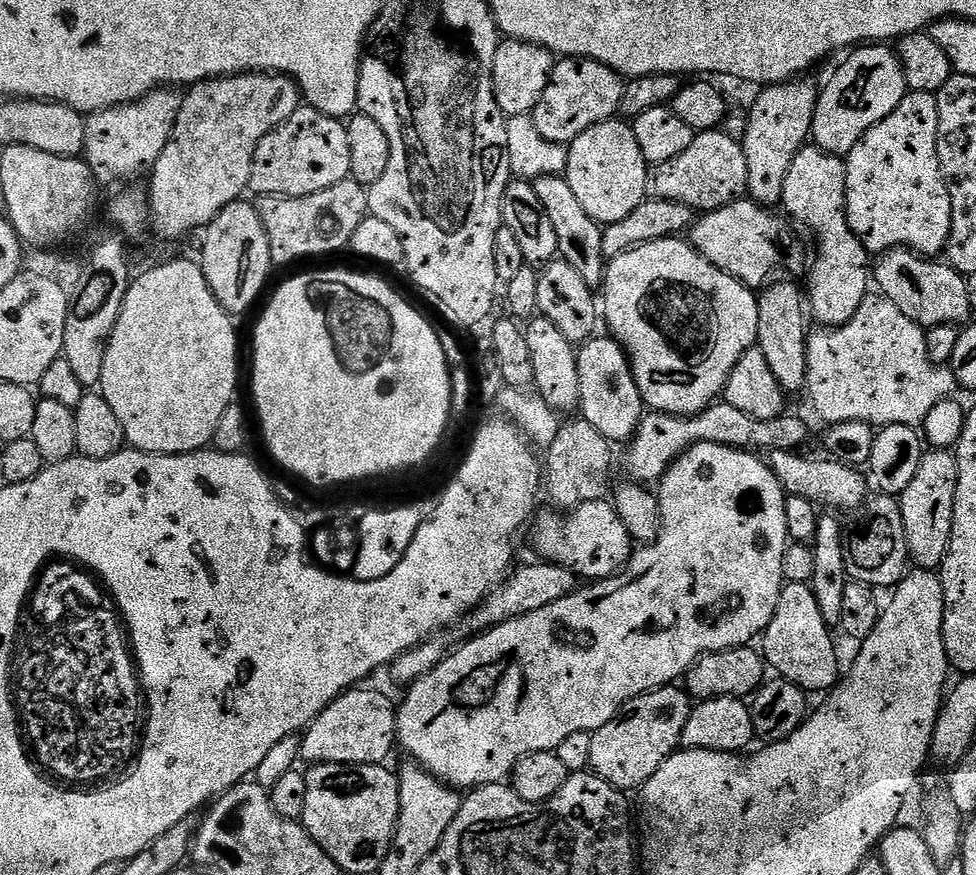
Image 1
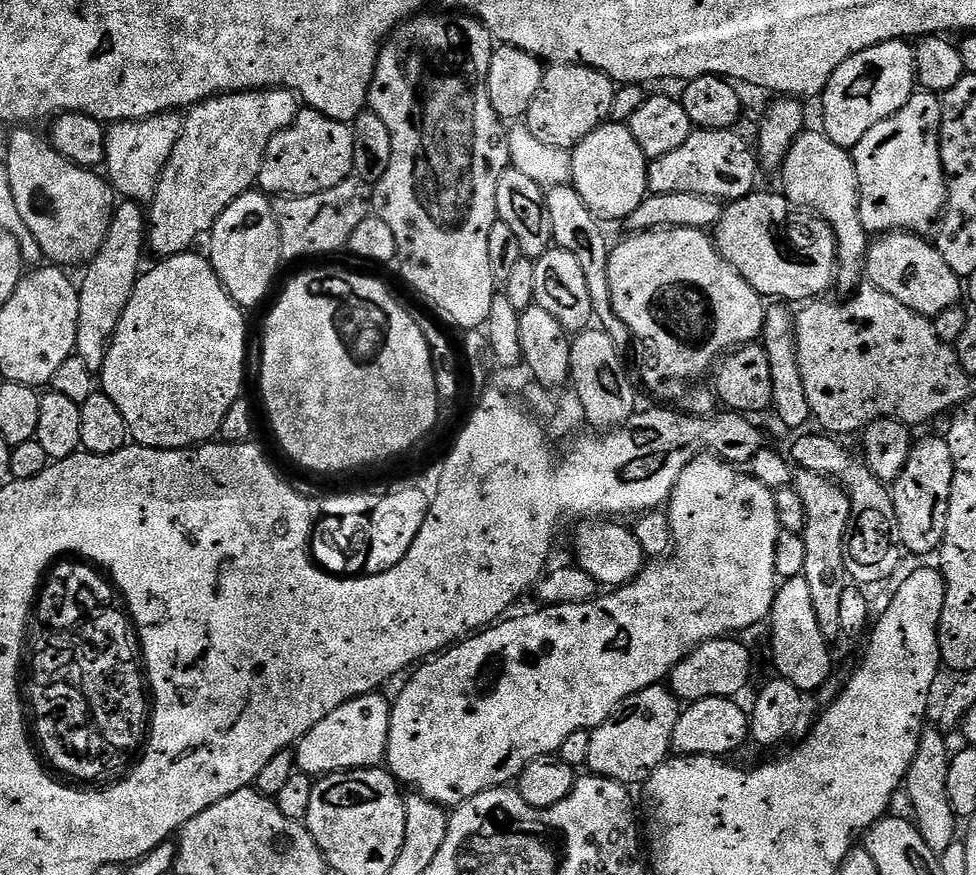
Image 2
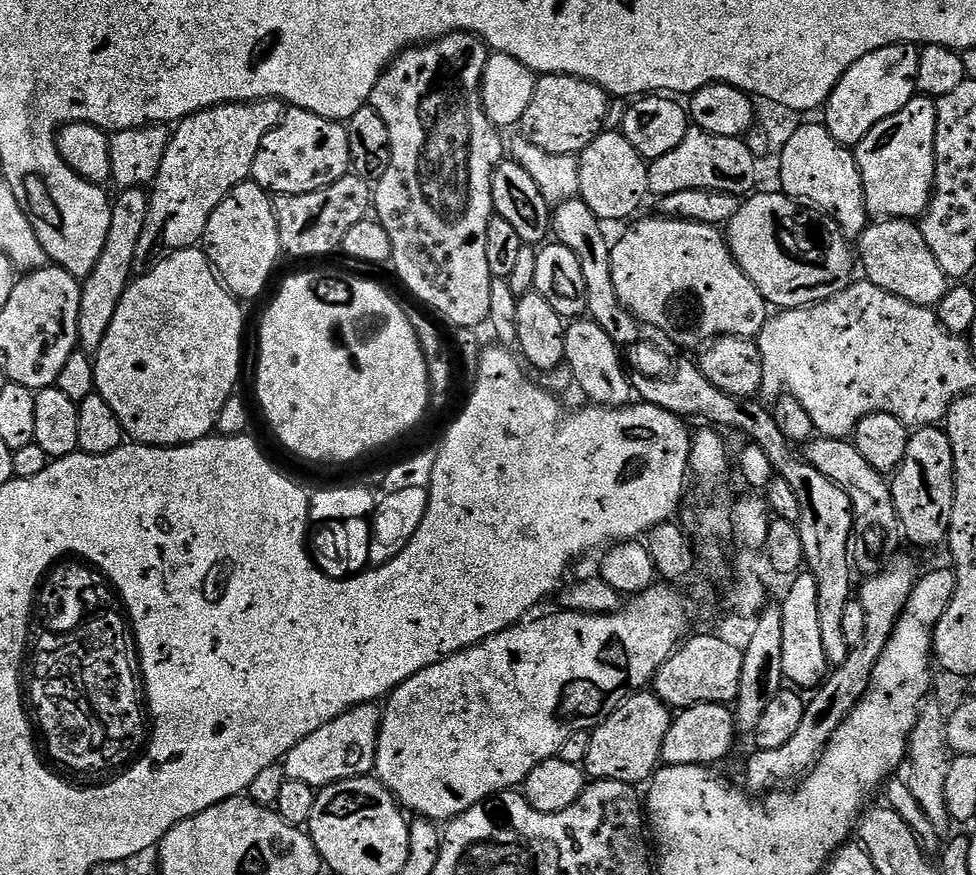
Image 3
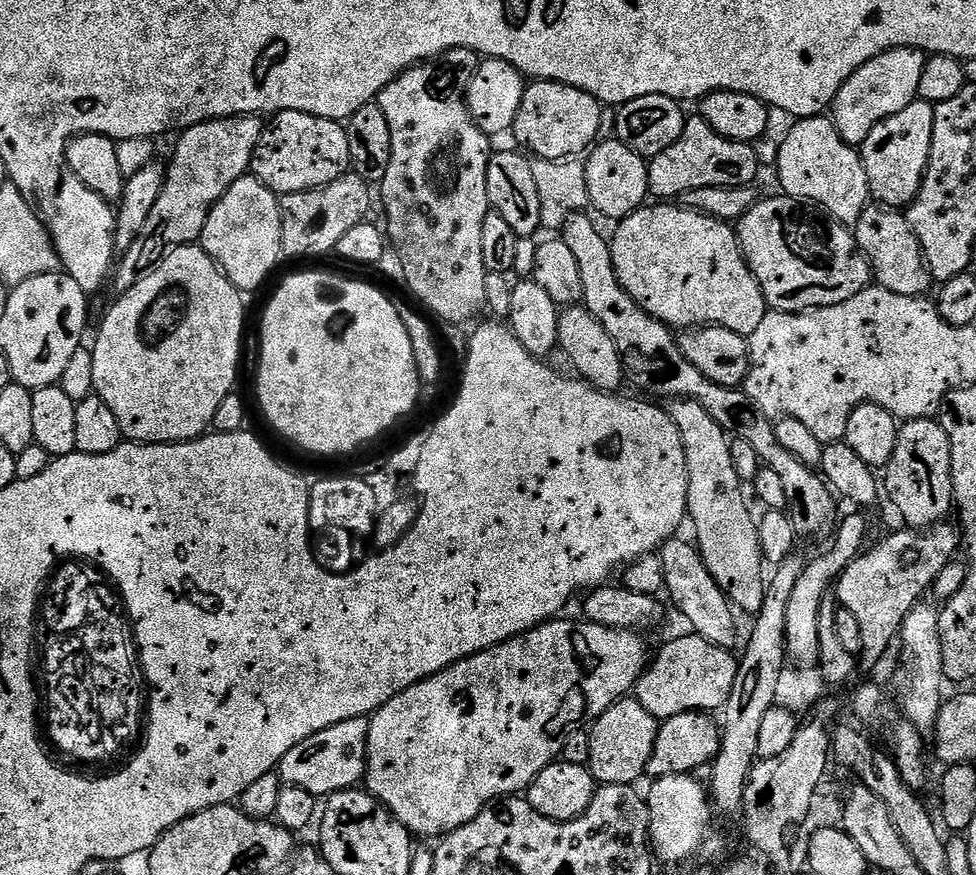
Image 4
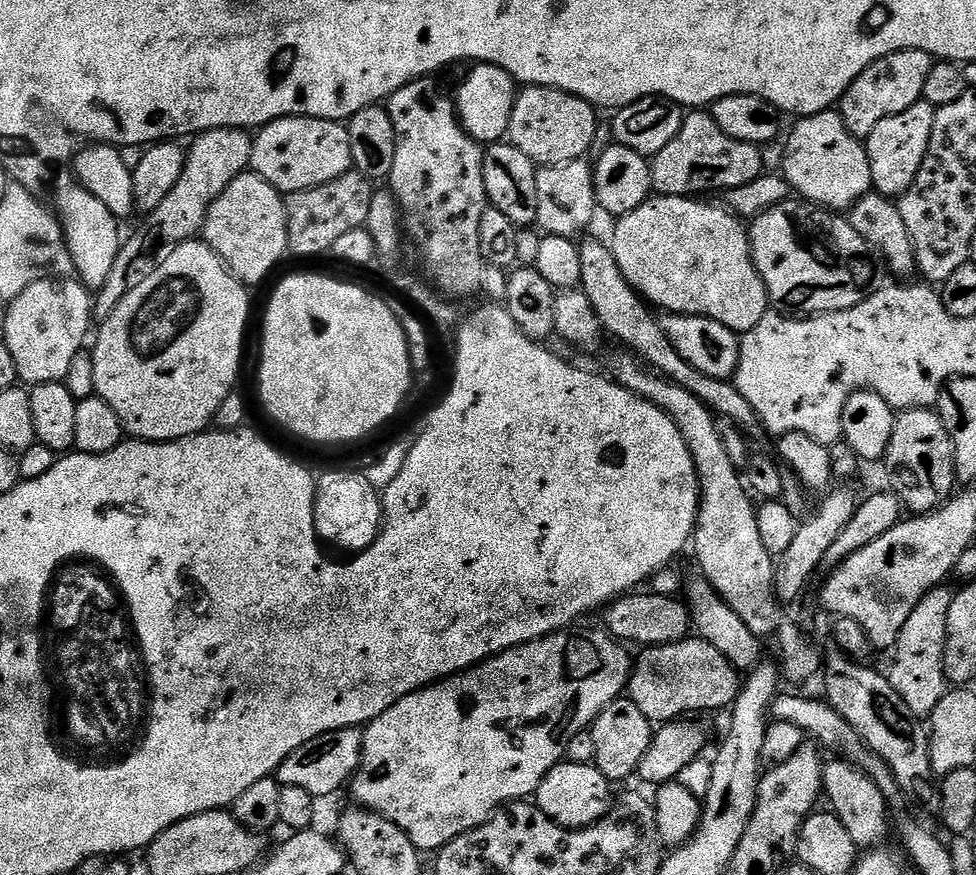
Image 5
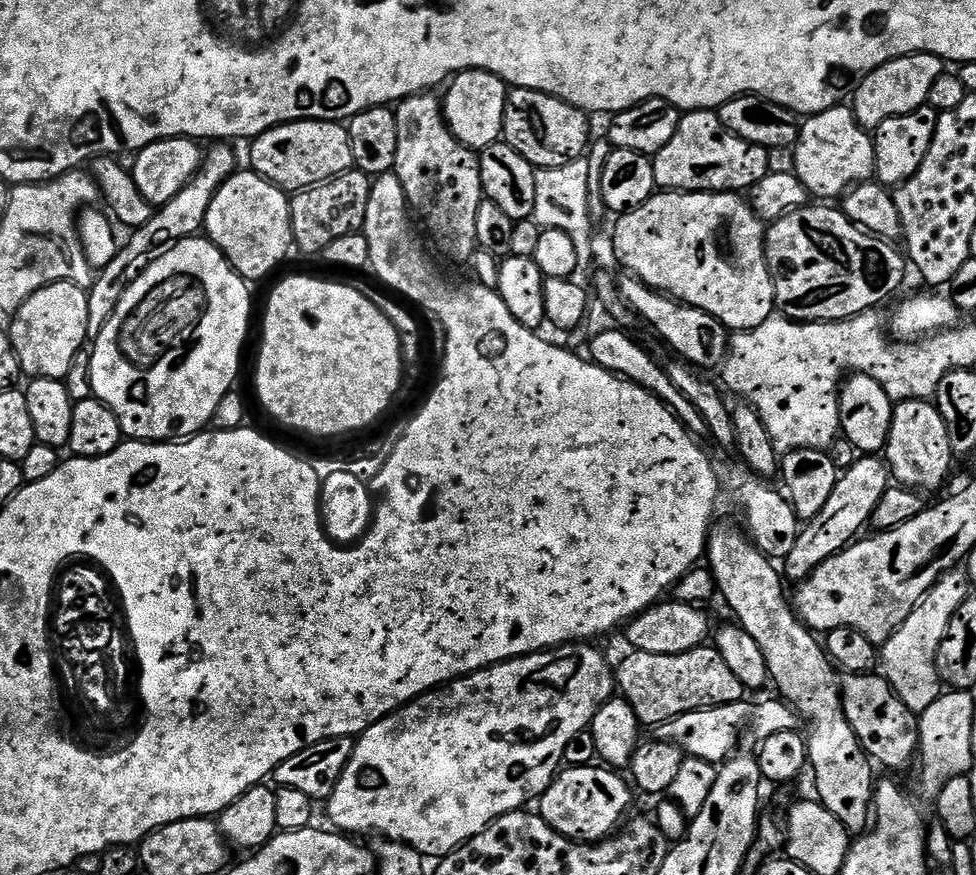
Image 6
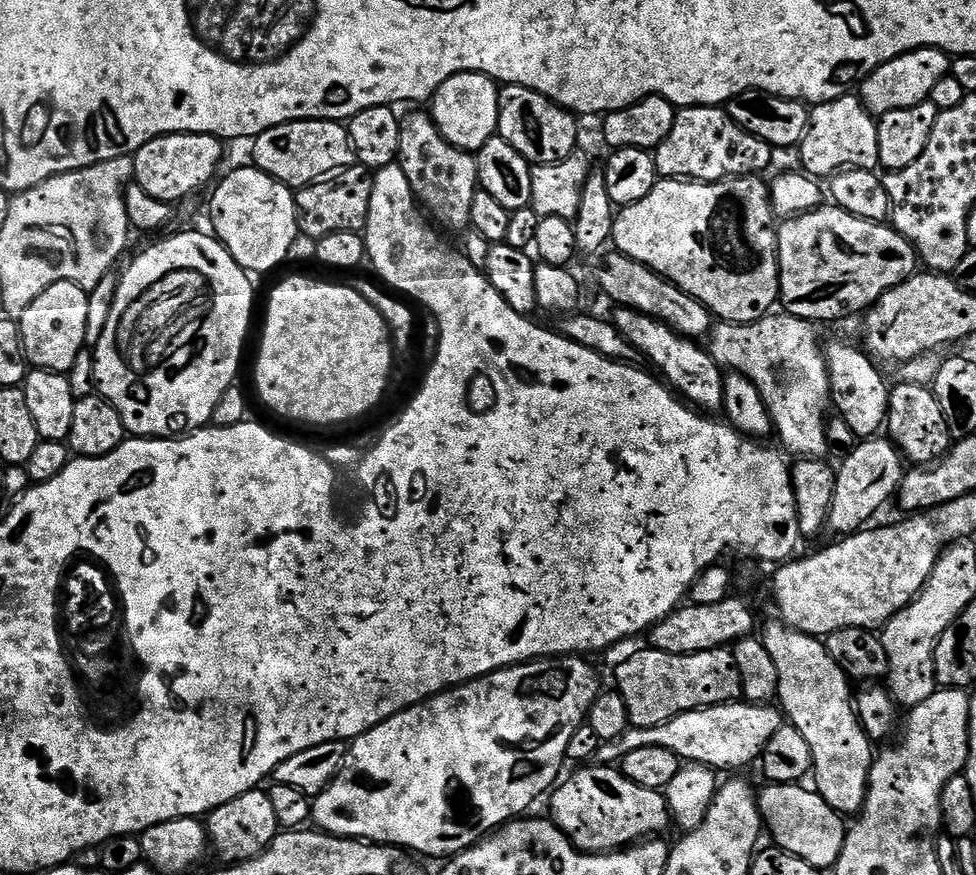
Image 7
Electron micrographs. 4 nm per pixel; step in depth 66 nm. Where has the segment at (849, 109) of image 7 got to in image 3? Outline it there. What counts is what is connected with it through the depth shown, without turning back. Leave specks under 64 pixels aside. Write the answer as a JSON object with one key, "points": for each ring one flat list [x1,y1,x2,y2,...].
{"points":[[823,123,804,124,792,132,792,137,780,152,780,184,785,196,809,204,817,213,832,212,839,231,849,238,859,237,868,227,870,217,864,201,862,174,856,165,856,157,851,147,839,144]]}

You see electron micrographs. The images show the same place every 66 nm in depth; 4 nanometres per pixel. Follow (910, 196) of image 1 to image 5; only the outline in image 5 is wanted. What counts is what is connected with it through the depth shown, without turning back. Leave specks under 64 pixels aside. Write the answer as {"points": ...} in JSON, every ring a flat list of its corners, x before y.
{"points":[[922,98,917,104,910,106,910,110,882,118,882,122,874,126,874,130,866,138,866,147,875,191,889,198,899,198,914,182,914,178,918,178,918,170,926,158,930,134,934,130,935,117,936,109]]}

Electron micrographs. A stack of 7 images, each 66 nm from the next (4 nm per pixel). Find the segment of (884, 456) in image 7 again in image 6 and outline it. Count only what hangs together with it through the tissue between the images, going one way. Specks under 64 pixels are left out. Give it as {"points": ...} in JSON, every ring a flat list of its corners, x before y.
{"points":[[861,455,850,467,843,469,840,473,840,481,834,486,826,506,822,506,820,513,801,527,798,538,794,542,794,550,790,550,790,554,783,557,783,575,793,582,806,580,815,568,822,566,822,562,826,562,831,556,847,548,865,531,864,527,866,529,869,527,872,514,882,494,889,487,890,469,879,455]]}

